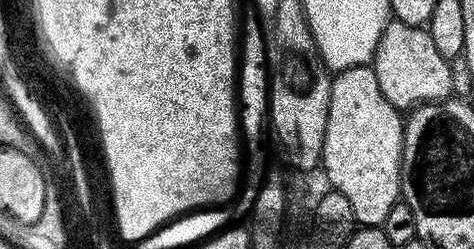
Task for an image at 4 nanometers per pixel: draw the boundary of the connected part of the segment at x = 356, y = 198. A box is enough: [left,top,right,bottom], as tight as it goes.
[322,66,404,227]

